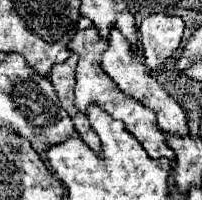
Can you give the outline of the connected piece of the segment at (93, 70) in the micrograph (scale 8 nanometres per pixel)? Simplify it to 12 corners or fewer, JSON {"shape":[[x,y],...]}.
{"shape":[[77,31],[75,105],[99,105],[153,159],[175,159],[155,113],[125,95],[101,69],[108,41]]}

